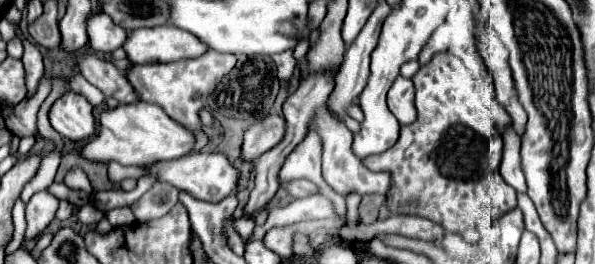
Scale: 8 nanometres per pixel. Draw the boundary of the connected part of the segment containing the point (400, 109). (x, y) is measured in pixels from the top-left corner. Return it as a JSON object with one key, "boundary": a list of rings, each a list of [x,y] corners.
{"boundary":[[[398,77],[388,91],[388,109],[394,113],[400,125],[410,125],[416,119],[414,85],[410,79]]]}

